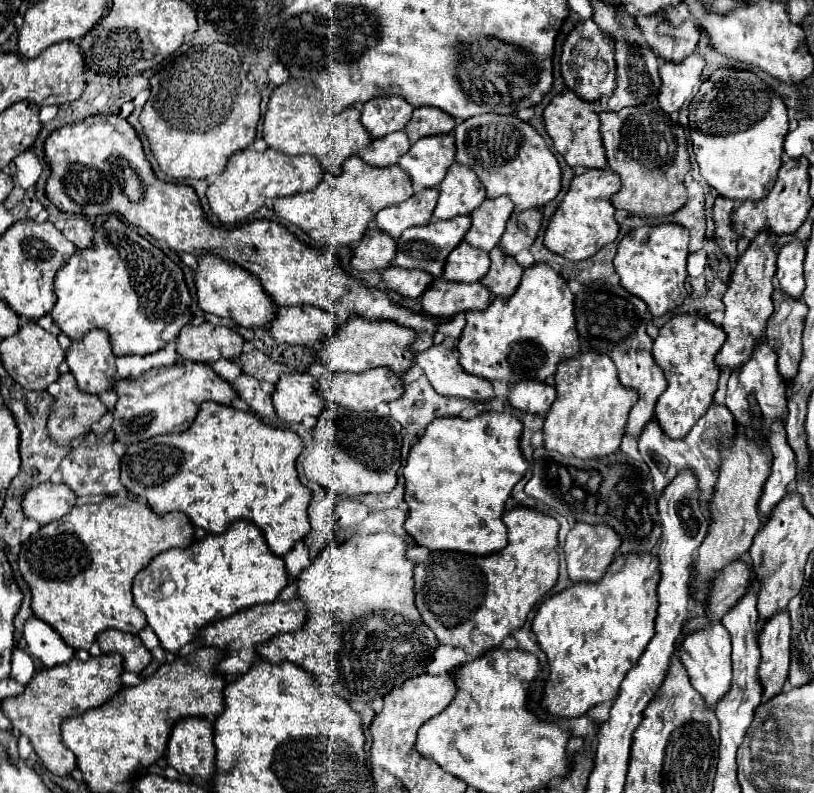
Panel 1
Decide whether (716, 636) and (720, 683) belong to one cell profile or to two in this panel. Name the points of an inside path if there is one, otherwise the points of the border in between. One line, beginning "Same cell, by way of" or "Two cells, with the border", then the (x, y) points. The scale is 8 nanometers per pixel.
Same cell, by way of (720, 660)

